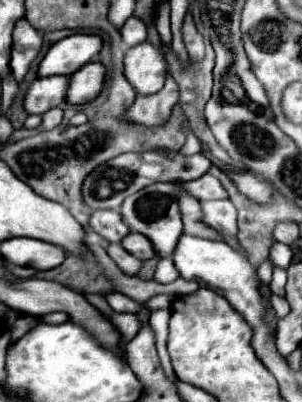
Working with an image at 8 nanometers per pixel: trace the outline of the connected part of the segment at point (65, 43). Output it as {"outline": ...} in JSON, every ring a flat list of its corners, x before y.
{"outline":[[71,35,55,45,51,45,49,53,39,65,39,77,51,75,71,75,83,65,87,65,99,51,101,51,101,37,99,35]]}

